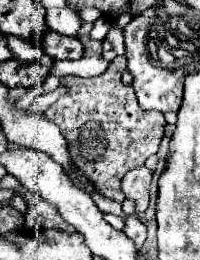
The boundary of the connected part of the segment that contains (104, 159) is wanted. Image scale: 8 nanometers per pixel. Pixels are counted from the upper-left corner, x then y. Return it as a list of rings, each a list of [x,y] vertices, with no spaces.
[[[117,56],[99,76],[63,76],[61,84],[67,88],[67,92],[45,112],[47,118],[61,128],[75,168],[95,184],[99,194],[115,202],[125,200],[119,186],[121,178],[129,170],[143,166],[143,162],[157,152],[165,128],[165,118],[161,112],[143,110],[137,104],[133,86],[121,80],[125,70],[125,58]]]

